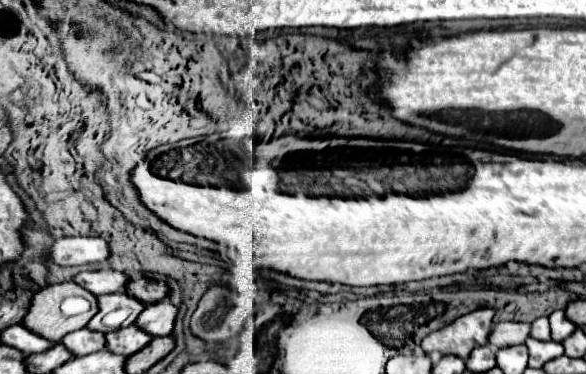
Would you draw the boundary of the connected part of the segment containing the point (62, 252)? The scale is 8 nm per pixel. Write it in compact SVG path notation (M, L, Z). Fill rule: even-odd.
M91 236L59 238L49 248L51 262L57 266L83 266L109 258L109 246L105 240Z

